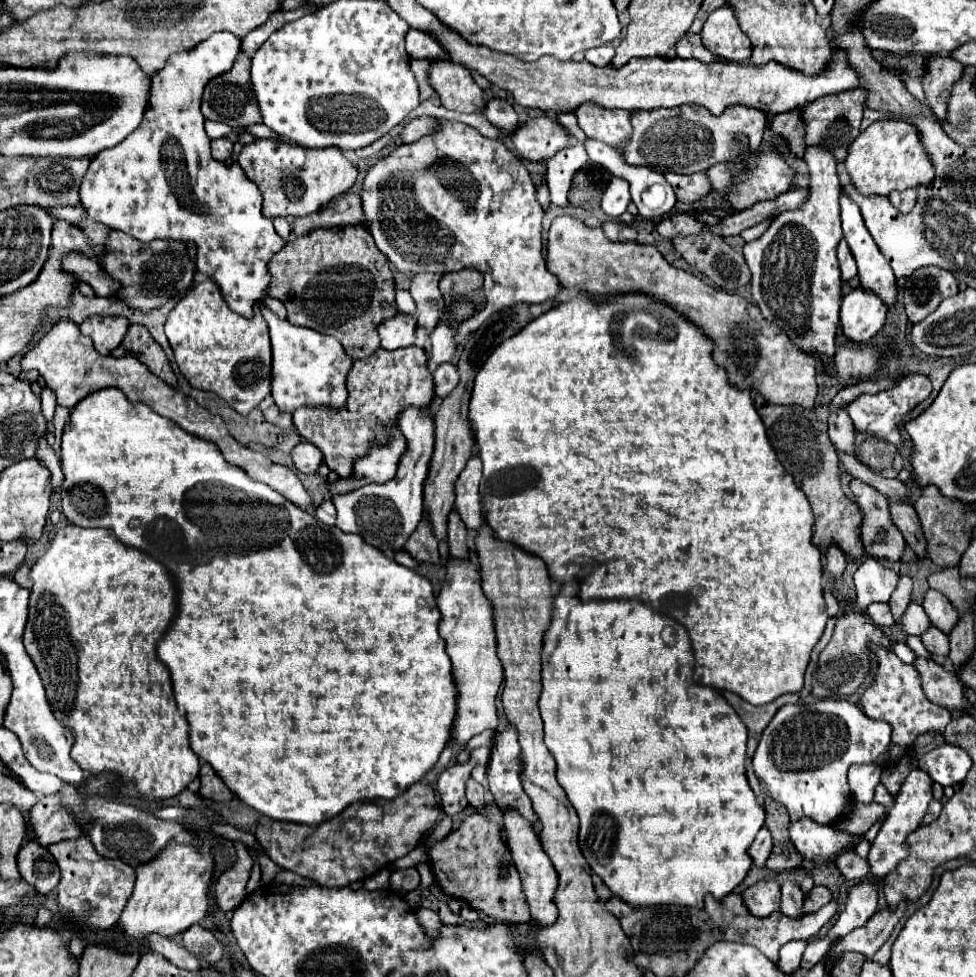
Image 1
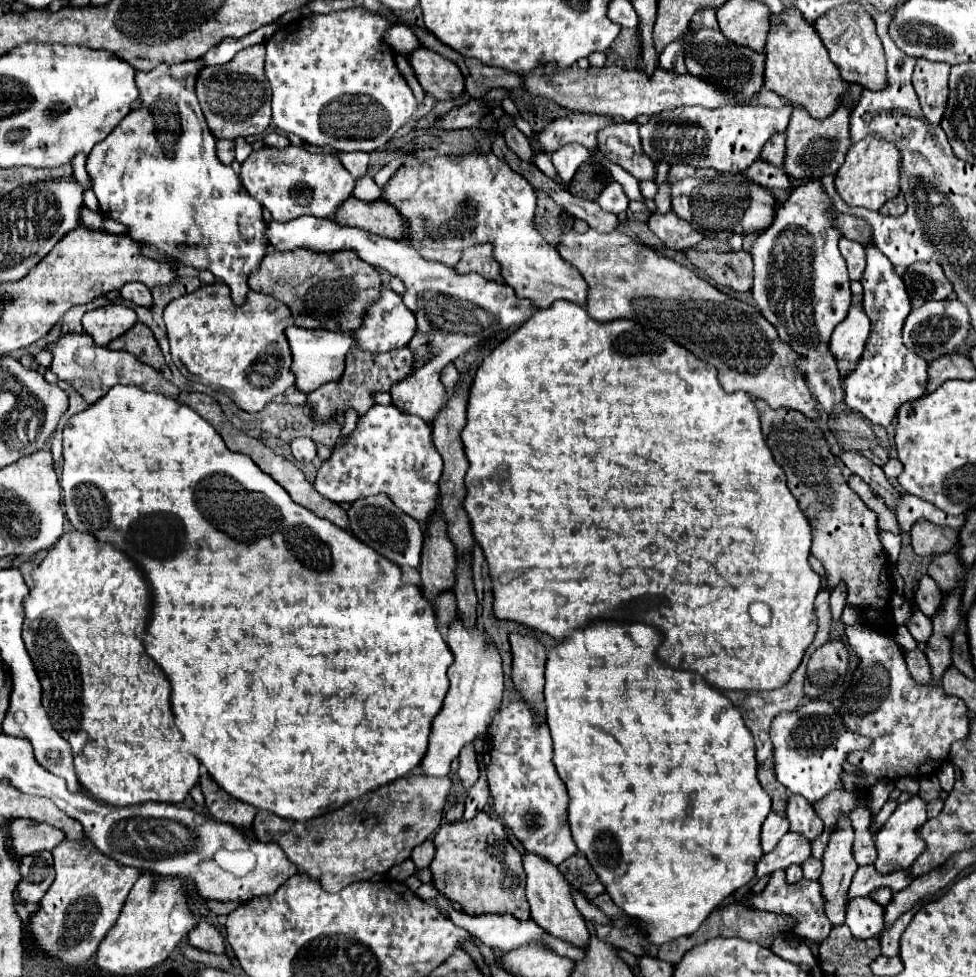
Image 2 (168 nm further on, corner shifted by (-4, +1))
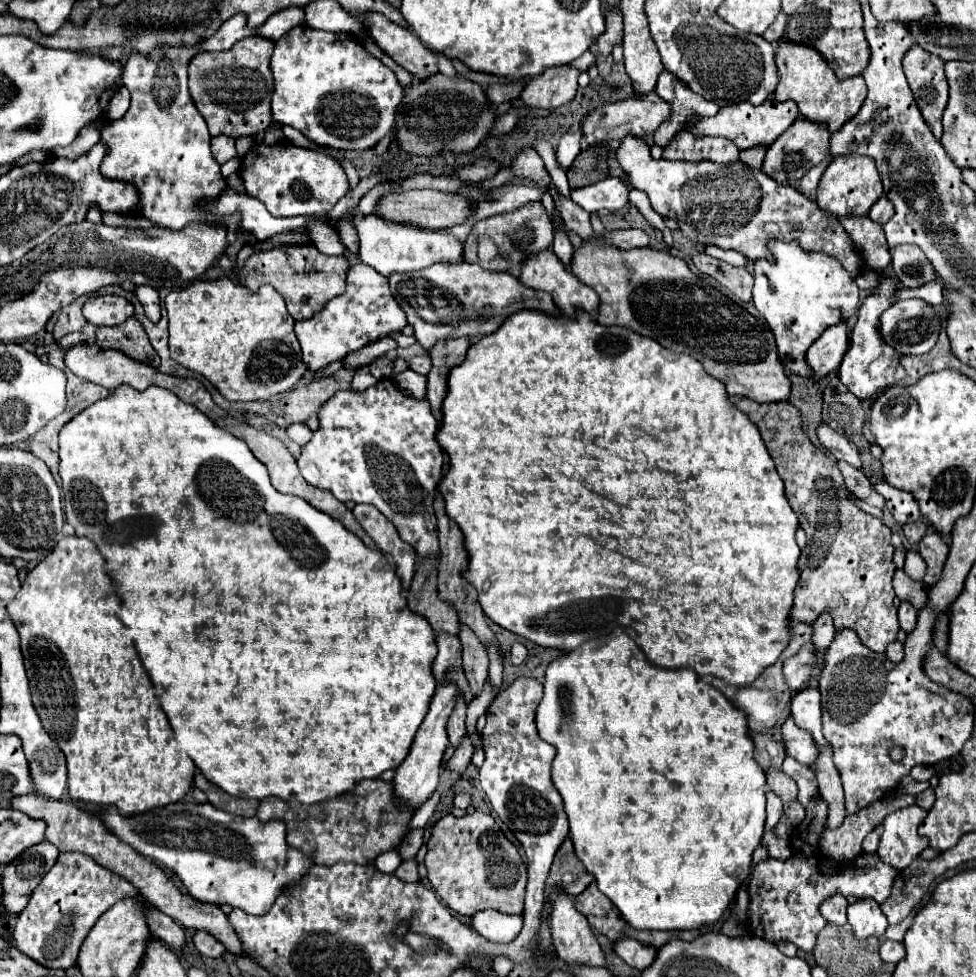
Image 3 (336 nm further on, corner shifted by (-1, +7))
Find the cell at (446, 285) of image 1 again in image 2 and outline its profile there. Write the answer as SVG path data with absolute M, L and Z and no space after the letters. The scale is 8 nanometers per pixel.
M478 244L474 248L464 250L460 262L456 264L456 270L460 274L478 272L486 280L500 280L500 268L498 268L498 262L492 256L490 244Z

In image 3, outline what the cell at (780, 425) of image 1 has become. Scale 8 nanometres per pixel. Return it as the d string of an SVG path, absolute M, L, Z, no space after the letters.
M731 396L731 402L745 412L753 424L757 424L763 442L777 466L779 476L785 482L785 496L793 508L793 512L799 518L801 528L807 534L807 546L801 552L799 570L801 580L795 590L795 604L791 610L793 620L803 622L815 622L821 612L831 612L835 628L851 628L859 634L861 642L875 650L885 652L887 644L897 640L899 622L897 622L897 608L893 604L895 592L891 586L895 564L893 564L893 546L891 546L891 530L875 516L863 512L851 498L849 490L845 488L841 470L837 468L837 462L821 452L803 432L803 418L795 406L789 402L773 402L773 404L759 404L751 398L739 398Z

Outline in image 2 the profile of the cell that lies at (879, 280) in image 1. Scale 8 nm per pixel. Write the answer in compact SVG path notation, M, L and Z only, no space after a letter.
M866 246L866 270L862 276L864 286L864 310L872 322L872 330L856 368L844 378L844 402L850 410L860 412L872 424L890 426L896 410L908 400L916 400L926 394L926 368L928 362L910 352L902 344L902 326L910 314L910 298L902 278L894 272L894 266L876 246Z

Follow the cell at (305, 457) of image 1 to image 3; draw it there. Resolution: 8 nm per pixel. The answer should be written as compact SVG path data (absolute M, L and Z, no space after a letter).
M291 424L291 426L287 428L287 434L289 434L289 438L291 438L293 442L297 442L299 446L305 446L305 444L311 440L311 436L313 436L313 432L311 432L305 424Z

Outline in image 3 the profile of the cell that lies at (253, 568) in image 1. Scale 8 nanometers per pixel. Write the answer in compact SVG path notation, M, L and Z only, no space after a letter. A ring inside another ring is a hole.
M121 384L107 398L79 412L59 432L59 458L65 518L77 536L87 536L105 554L115 588L121 592L121 610L117 614L135 640L137 654L157 690L179 748L209 782L237 798L265 800L275 796L317 804L333 800L349 792L359 780L377 778L405 760L437 688L433 678L437 642L431 624L407 610L395 562L379 556L379 550L367 548L341 522L319 512L303 498L275 490L267 468L251 454L243 440L219 430L195 406L185 404L179 396L159 386L149 386L141 392ZM377 562L383 562L381 572L375 570Z

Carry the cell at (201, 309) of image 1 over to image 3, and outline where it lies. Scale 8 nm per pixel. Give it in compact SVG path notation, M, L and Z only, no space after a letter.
M227 276L219 280L199 280L189 284L187 288L181 288L179 292L169 292L165 298L165 308L169 316L171 358L175 358L175 362L185 366L187 370L205 376L227 400L267 400L291 390L307 370L303 366L299 342L293 332L295 320L285 308L285 300L273 286L261 286L257 292L251 292L243 284L233 282Z

